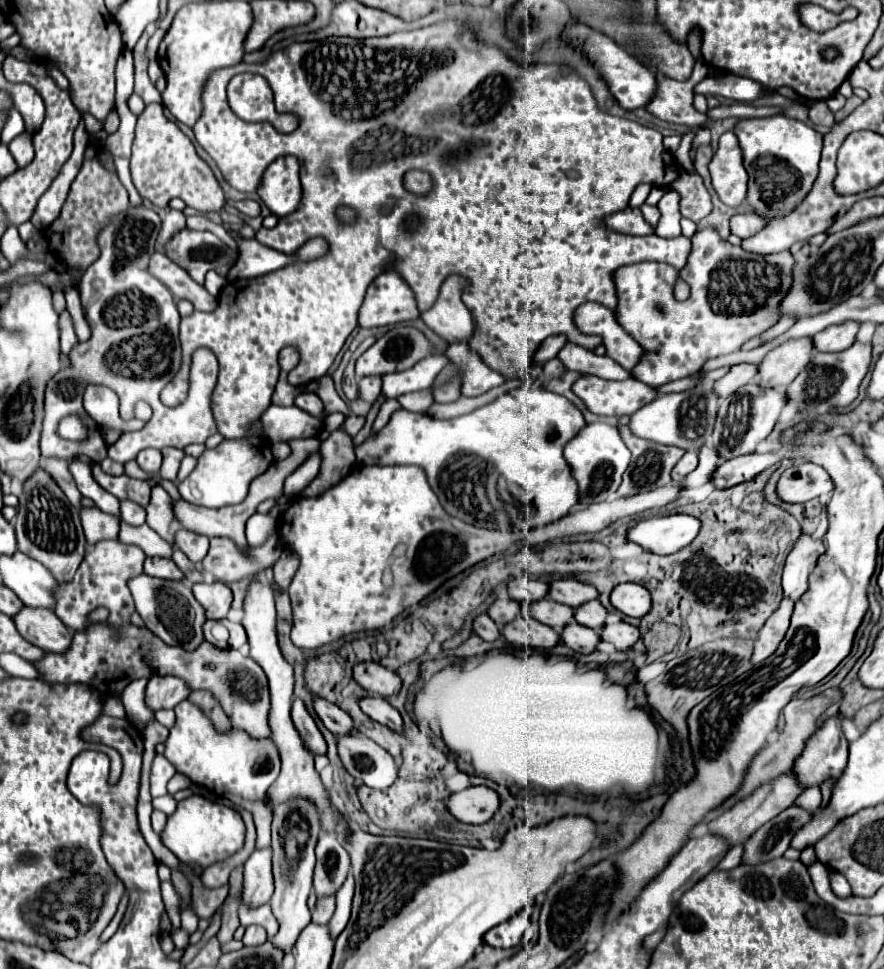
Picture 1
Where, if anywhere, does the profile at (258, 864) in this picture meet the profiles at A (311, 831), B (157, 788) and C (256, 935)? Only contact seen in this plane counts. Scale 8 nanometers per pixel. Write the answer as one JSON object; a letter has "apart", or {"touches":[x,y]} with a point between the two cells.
{"A":{"touches":[272,874]},"B":"apart","C":"apart"}

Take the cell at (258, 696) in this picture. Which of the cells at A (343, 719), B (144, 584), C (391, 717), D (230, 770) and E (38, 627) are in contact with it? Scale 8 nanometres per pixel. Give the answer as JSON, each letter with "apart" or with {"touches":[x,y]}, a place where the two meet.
{"A":"apart","B":{"touches":[171,645]},"C":"apart","D":{"touches":[249,735]},"E":{"touches":[62,651]}}

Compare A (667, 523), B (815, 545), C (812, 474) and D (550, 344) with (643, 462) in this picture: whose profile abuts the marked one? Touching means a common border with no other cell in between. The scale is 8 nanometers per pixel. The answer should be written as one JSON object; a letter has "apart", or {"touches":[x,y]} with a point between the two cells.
{"A":"apart","B":"apart","C":"apart","D":"apart"}

